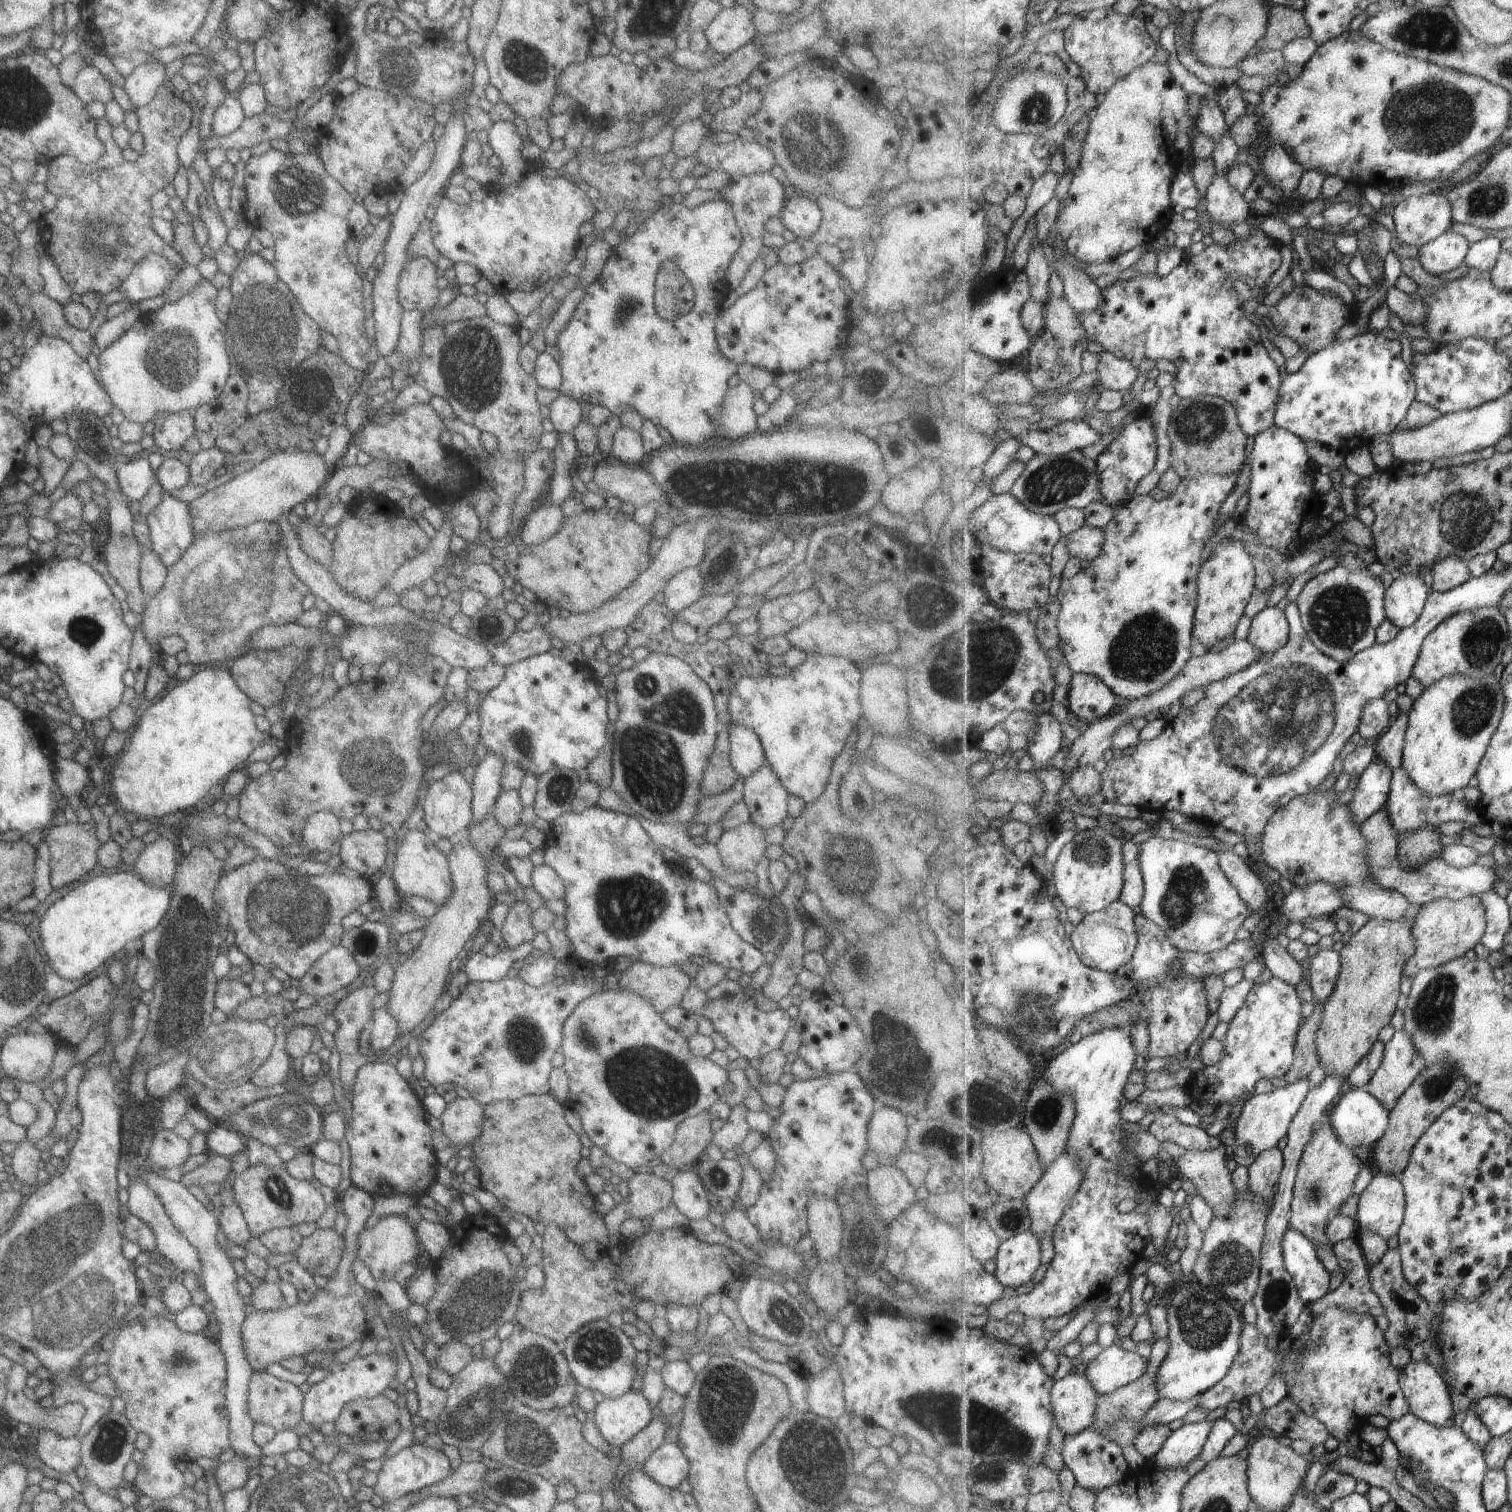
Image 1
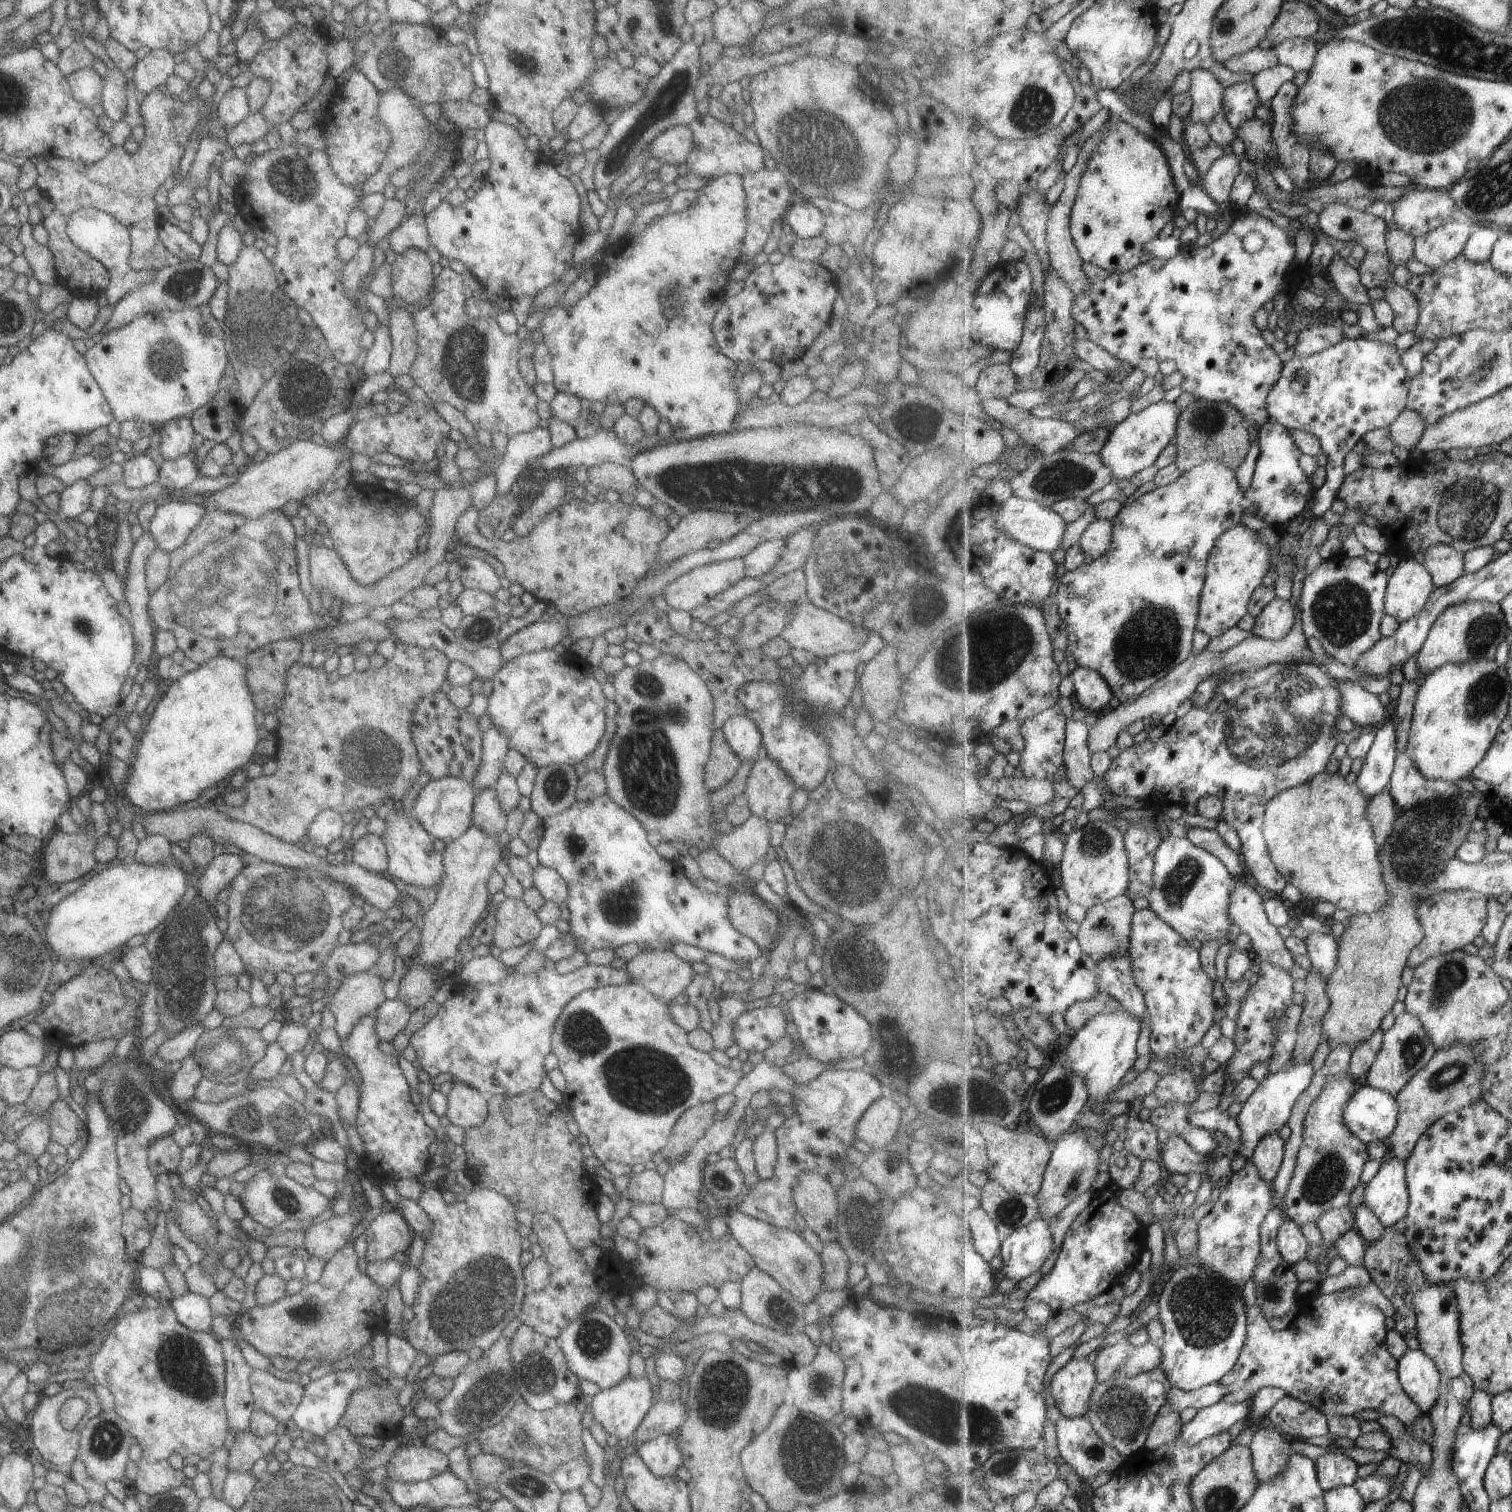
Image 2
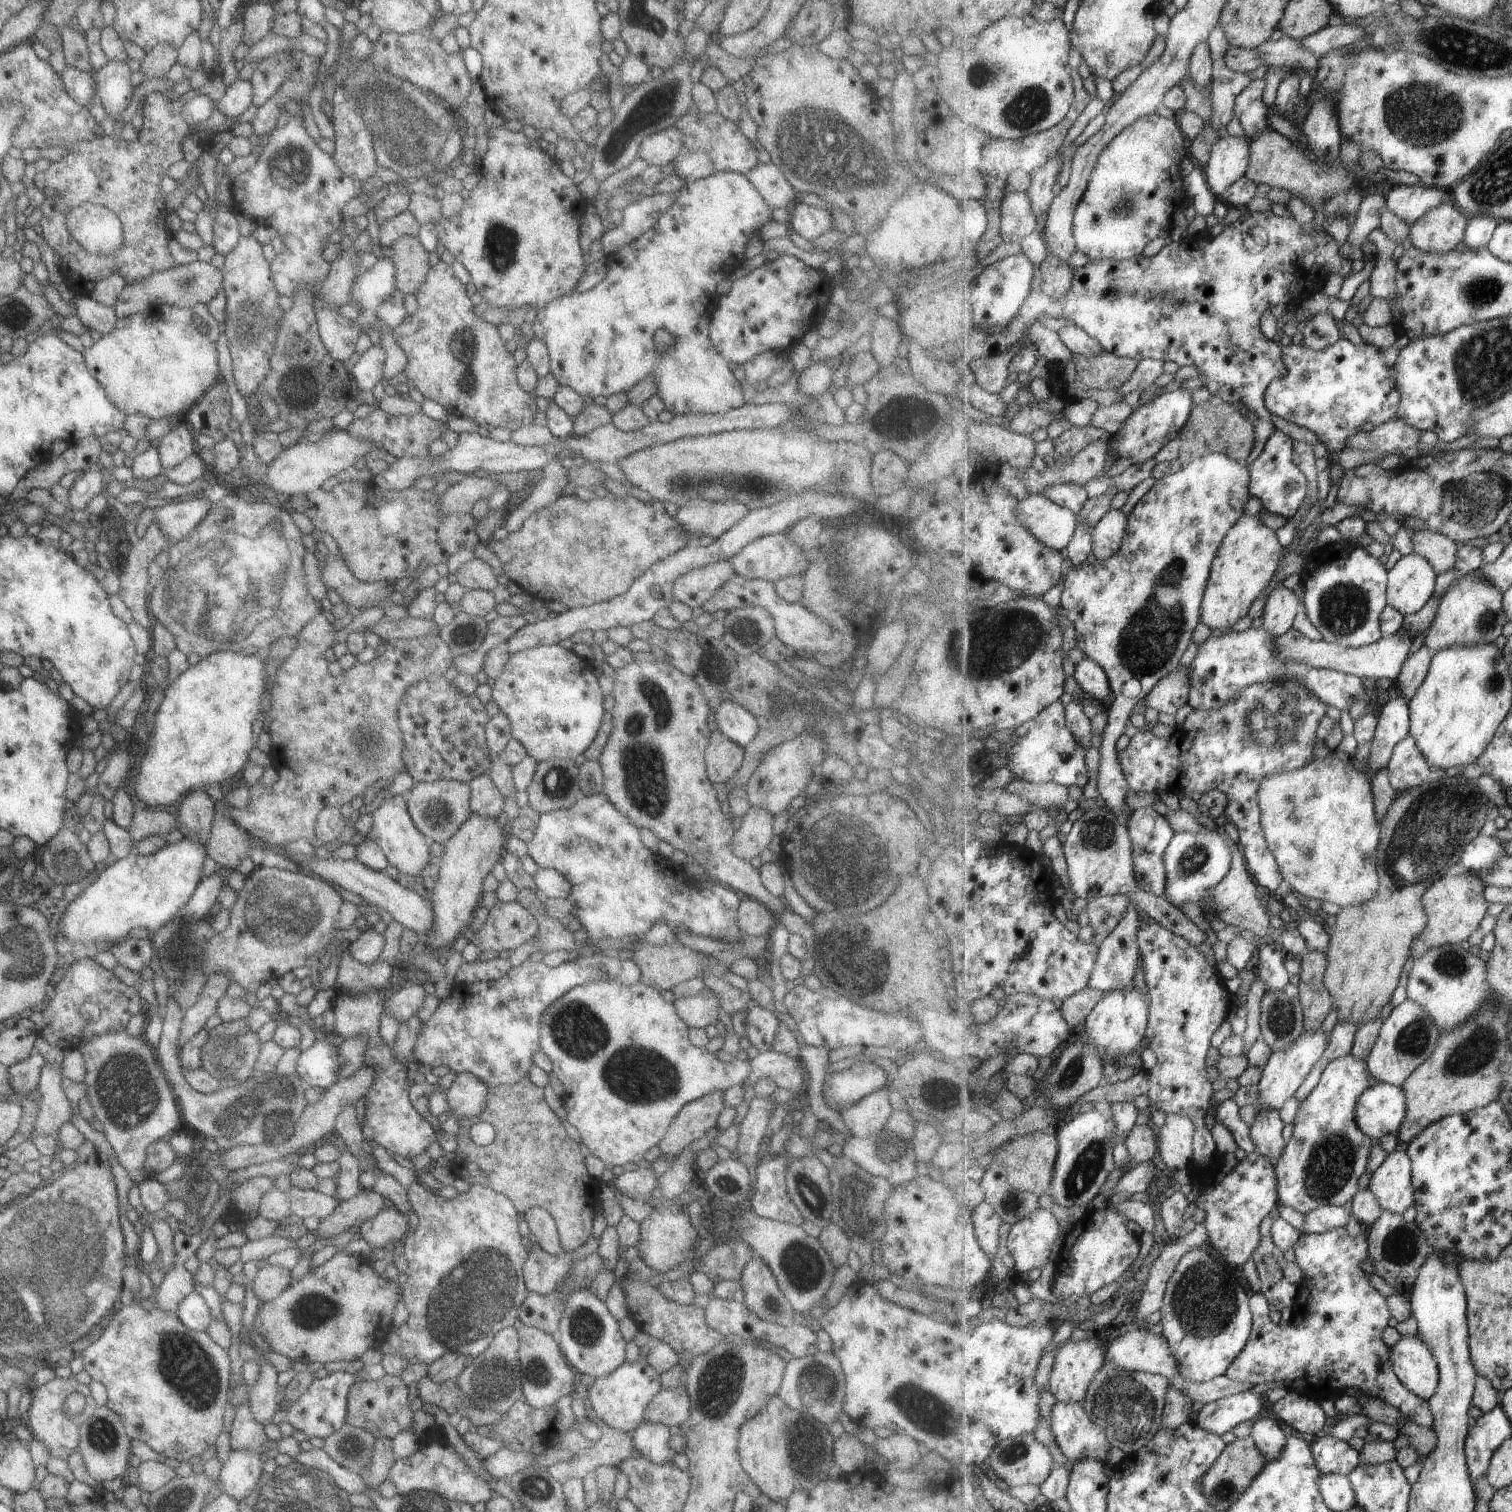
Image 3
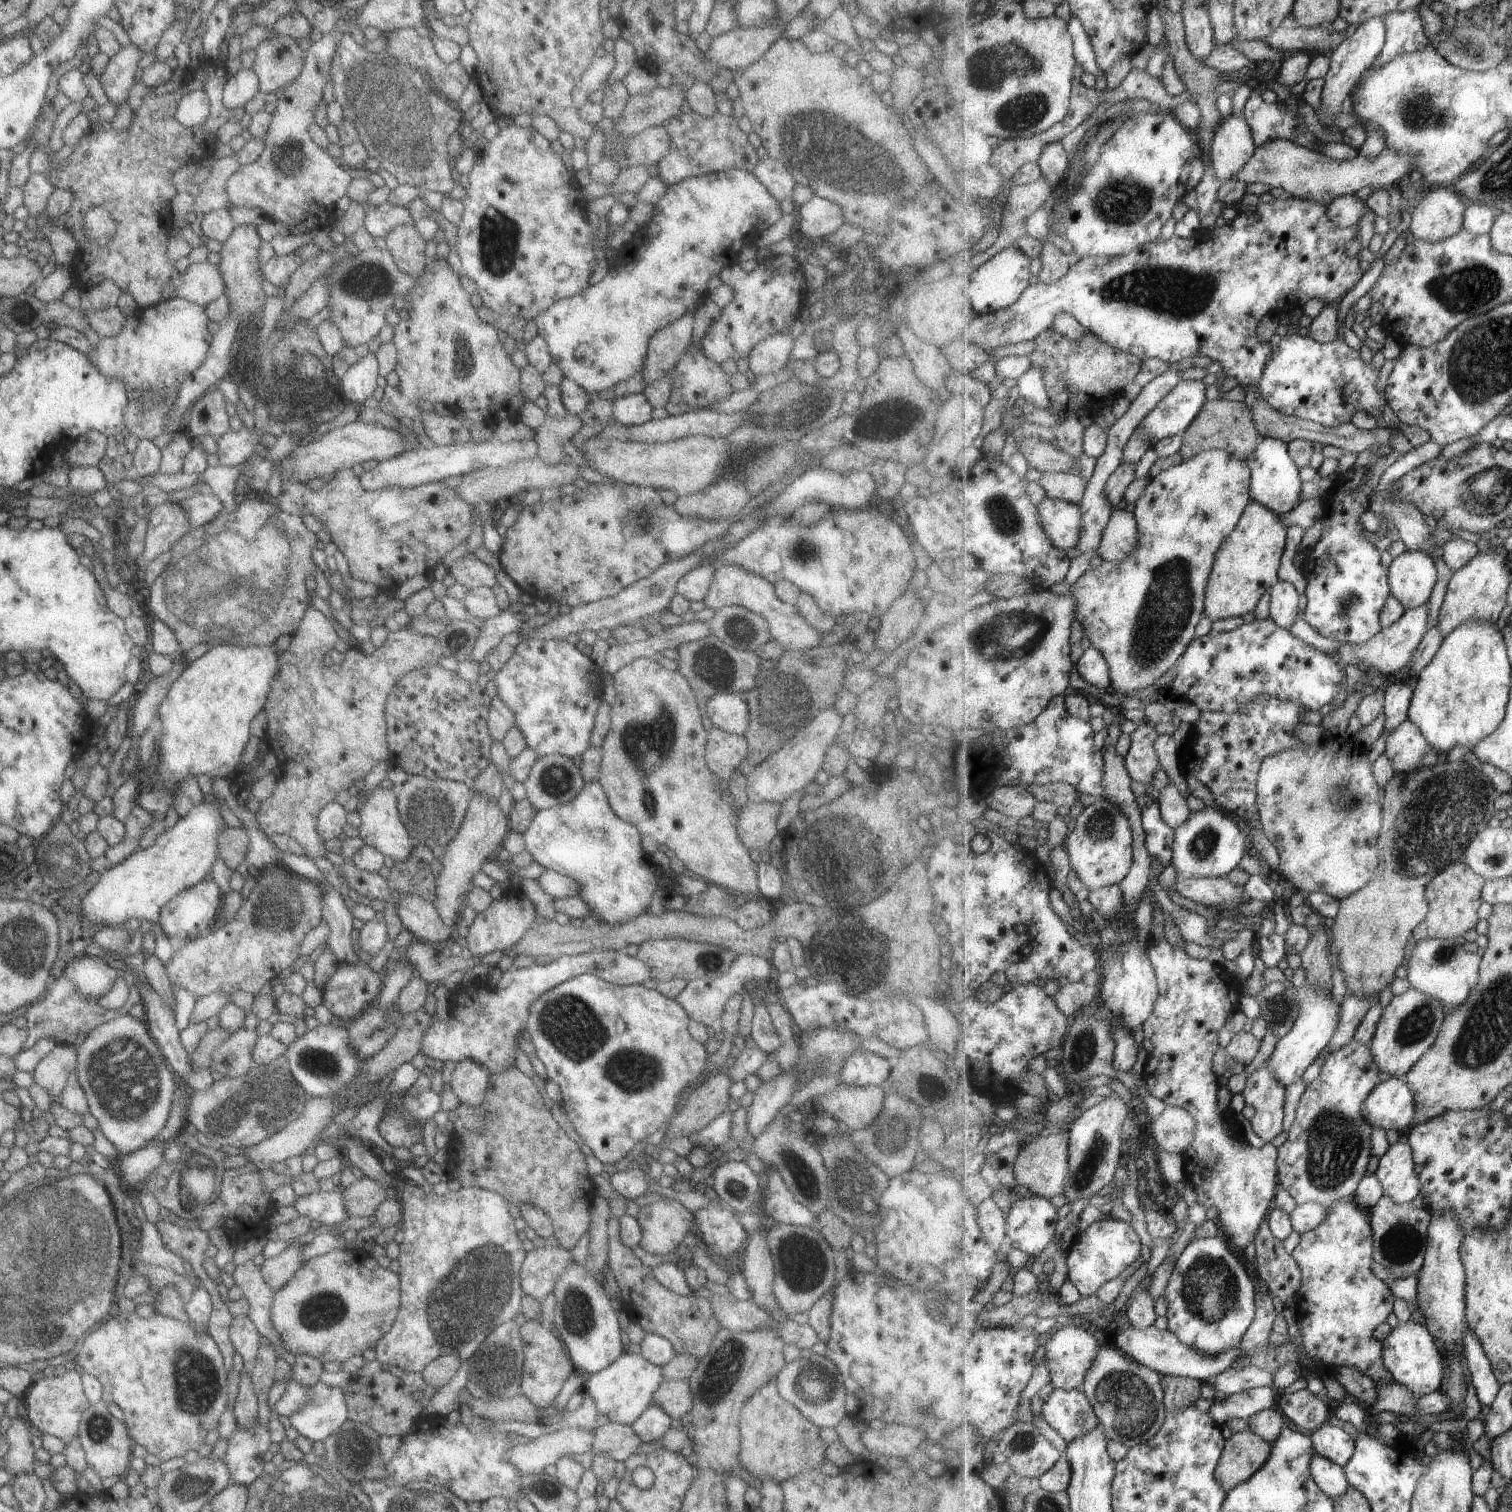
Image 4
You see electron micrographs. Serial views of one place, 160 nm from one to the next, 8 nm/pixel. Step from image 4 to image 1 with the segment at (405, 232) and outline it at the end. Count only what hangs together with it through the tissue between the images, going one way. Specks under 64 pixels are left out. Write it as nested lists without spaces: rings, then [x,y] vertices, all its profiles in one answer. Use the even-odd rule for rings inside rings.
[[[408,258],[397,276],[397,302],[402,310],[417,310],[425,314],[430,309],[436,308],[439,291],[436,288],[435,270],[436,266],[427,258]]]

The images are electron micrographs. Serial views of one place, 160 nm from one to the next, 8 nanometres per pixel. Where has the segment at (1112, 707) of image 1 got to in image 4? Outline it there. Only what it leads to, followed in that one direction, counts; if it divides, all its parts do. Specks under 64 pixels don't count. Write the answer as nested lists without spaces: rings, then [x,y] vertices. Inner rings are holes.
[[[1093,646],[1077,661],[1078,674],[1089,684],[1107,690],[1112,686],[1109,665],[1104,654]]]

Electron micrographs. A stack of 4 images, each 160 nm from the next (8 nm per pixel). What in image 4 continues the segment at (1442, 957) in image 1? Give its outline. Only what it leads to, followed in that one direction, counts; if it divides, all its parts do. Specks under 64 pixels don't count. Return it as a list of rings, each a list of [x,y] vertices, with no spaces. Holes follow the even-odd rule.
[[[1462,860],[1453,863],[1439,873],[1428,884],[1426,895],[1430,904],[1427,918],[1413,932],[1414,942],[1427,939],[1453,939],[1476,928],[1479,919],[1479,906],[1483,902],[1482,892],[1486,883],[1484,876],[1478,875]]]

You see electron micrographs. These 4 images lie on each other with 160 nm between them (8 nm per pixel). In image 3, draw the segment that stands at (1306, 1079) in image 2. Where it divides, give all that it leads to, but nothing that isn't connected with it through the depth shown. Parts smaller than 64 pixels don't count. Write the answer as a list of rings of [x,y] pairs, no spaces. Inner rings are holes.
[[[1322,1030],[1307,1033],[1306,1031],[1293,1043],[1287,1051],[1274,1052],[1269,1059],[1268,1065],[1262,1070],[1261,1078],[1258,1082],[1260,1095],[1258,1103],[1240,1106],[1239,1114],[1241,1118],[1252,1127],[1255,1124],[1257,1115],[1264,1110],[1281,1110],[1285,1102],[1295,1096],[1299,1086],[1305,1082],[1313,1067],[1321,1060],[1323,1052],[1327,1050],[1329,1039],[1323,1034]]]

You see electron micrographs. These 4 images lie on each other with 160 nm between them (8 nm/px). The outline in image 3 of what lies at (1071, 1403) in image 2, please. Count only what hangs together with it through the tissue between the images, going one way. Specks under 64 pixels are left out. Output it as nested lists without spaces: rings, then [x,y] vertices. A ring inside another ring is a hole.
[[[1086,1339],[1073,1343],[1067,1340],[1056,1354],[1051,1373],[1050,1392],[1062,1403],[1083,1404],[1089,1387],[1106,1363],[1106,1352]]]

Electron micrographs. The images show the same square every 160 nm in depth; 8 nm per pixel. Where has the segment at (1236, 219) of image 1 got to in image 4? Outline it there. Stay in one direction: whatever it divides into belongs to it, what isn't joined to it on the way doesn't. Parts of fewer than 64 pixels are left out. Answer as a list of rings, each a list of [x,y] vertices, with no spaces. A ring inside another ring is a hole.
[[[1231,116],[1220,124],[1206,153],[1217,178],[1230,181],[1253,158],[1257,150],[1251,125],[1244,117]]]

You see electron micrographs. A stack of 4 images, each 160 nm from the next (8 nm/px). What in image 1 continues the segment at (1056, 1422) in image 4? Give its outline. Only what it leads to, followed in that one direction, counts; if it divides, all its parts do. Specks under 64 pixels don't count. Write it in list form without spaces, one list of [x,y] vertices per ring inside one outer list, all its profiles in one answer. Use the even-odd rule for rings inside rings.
[[[1090,1427],[1078,1434],[1065,1435],[1061,1455],[1064,1464],[1076,1478],[1078,1486],[1102,1492],[1105,1488],[1109,1488],[1113,1484],[1120,1484],[1121,1480],[1127,1478],[1129,1466],[1127,1466],[1127,1460],[1125,1460],[1121,1448],[1117,1442],[1101,1436],[1097,1428]]]

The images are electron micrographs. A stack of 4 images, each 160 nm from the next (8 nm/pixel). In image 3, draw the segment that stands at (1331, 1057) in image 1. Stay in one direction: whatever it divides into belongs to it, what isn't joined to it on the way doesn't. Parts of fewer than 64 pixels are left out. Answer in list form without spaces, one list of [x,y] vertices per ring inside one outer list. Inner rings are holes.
[[[1445,778],[1441,784],[1425,783],[1420,787],[1397,793],[1382,823],[1381,840],[1377,850],[1377,896],[1361,905],[1341,908],[1331,931],[1324,923],[1315,921],[1313,915],[1298,923],[1299,932],[1308,942],[1309,951],[1319,951],[1328,956],[1328,969],[1324,976],[1325,988],[1332,994],[1337,1020],[1353,1023],[1359,1029],[1379,1018],[1381,1010],[1391,1002],[1391,996],[1399,988],[1405,962],[1412,956],[1412,942],[1428,927],[1428,913],[1424,911],[1424,894],[1432,884],[1437,884],[1453,864],[1457,864],[1465,847],[1480,834],[1492,802],[1481,794],[1475,781],[1469,784],[1459,778]]]

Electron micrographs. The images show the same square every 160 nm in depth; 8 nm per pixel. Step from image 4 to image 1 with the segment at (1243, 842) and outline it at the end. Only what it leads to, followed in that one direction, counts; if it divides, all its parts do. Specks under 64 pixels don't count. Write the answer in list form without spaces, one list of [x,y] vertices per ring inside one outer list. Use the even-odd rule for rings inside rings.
[[[1153,836],[1142,842],[1139,859],[1145,886],[1141,913],[1160,925],[1177,948],[1208,954],[1237,941],[1237,932],[1252,911],[1221,869],[1217,852]]]

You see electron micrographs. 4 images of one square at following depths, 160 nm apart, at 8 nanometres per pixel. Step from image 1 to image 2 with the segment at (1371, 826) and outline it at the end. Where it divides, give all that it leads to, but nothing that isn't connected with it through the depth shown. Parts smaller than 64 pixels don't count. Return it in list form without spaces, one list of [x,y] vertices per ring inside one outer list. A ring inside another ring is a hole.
[[[1388,789],[1373,796],[1369,802],[1368,818],[1372,821],[1373,833],[1376,834],[1377,845],[1385,846],[1387,838],[1391,836],[1395,822],[1399,818],[1399,808]]]

